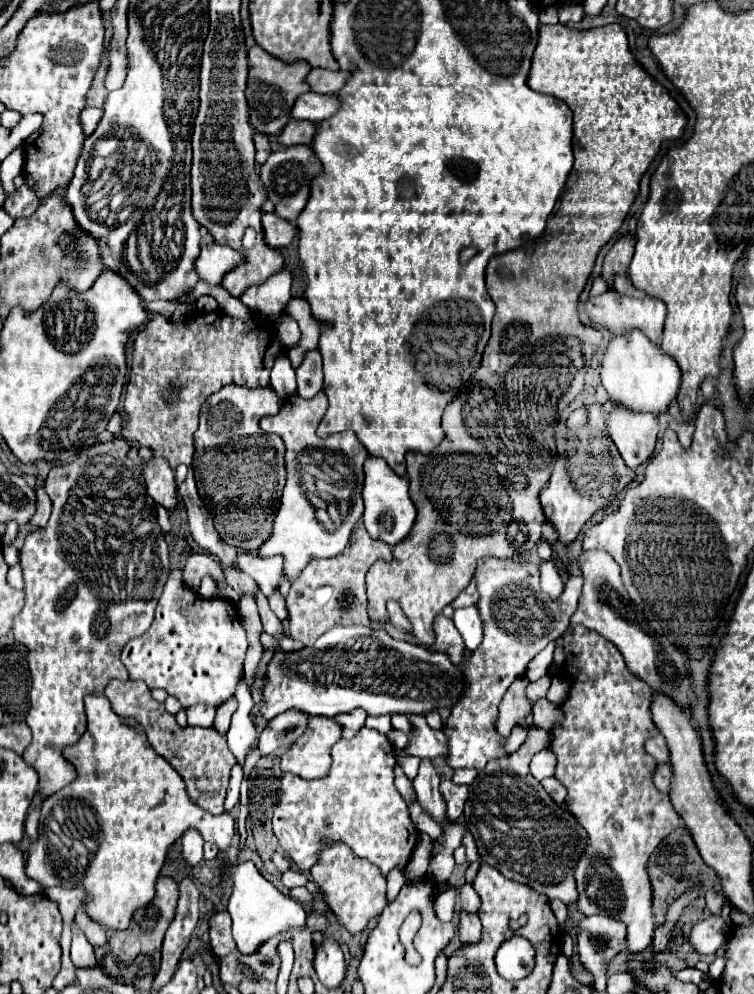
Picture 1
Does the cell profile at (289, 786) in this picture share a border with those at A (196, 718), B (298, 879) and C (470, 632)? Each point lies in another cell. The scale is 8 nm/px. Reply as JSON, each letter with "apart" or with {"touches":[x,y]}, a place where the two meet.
{"A":"apart","B":{"touches":[301,871]},"C":"apart"}

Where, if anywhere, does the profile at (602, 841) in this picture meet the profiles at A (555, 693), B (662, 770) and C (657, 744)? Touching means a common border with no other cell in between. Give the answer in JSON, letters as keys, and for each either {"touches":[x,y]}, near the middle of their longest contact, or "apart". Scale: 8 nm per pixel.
{"A":{"touches":[568,684]},"B":{"touches":[654,782]},"C":{"touches":[648,752]}}

